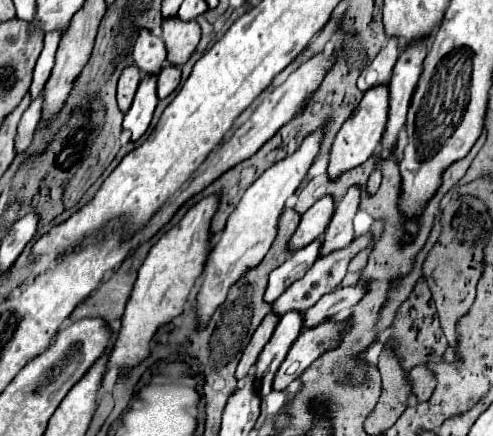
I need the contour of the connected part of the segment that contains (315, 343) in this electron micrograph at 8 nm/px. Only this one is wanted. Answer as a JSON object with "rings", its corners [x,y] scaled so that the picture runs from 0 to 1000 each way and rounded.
{"rings":[[[667,734],[651,748],[615,757],[606,775],[594,784],[582,821],[566,839],[554,867],[554,894],[578,894],[594,872],[602,872],[619,844],[627,844],[655,807],[680,798],[688,789],[692,757],[700,757],[704,739]]]}

